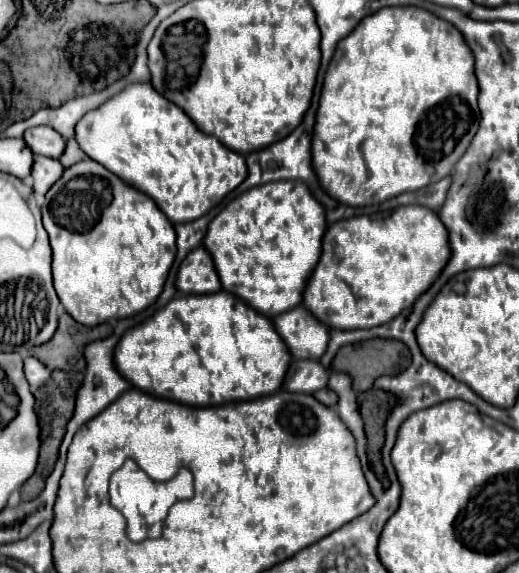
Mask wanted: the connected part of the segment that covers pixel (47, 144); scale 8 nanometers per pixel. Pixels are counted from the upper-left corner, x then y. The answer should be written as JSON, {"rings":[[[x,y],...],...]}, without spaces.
{"rings":[[[50,126],[30,128],[24,134],[24,142],[30,146],[30,150],[34,154],[44,154],[48,158],[60,158],[66,148],[64,138],[56,130],[52,130]]]}

